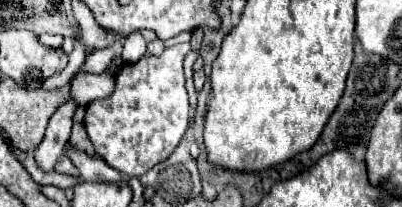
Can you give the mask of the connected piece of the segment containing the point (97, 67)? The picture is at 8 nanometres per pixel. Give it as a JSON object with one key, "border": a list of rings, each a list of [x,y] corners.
{"border":[[[115,43],[113,47],[107,47],[107,49],[93,51],[87,57],[87,61],[83,65],[83,71],[87,71],[87,73],[103,73],[107,69],[107,65],[111,63],[111,59],[117,57],[117,55],[121,55],[121,45],[119,43]]]}

